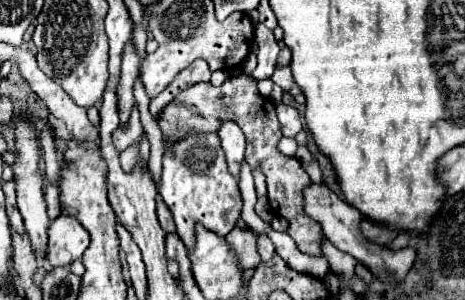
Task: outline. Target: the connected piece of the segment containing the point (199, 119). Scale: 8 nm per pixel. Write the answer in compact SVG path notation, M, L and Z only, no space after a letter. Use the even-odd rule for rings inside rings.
M236 75L224 81L224 85L214 87L212 83L196 83L182 93L176 95L176 99L162 111L158 125L166 137L166 145L182 139L188 131L218 131L218 127L224 121L234 121L240 125L242 133L246 135L246 161L250 167L262 167L266 175L266 187L268 187L268 201L274 211L274 215L280 215L288 219L288 235L296 241L298 249L306 255L322 255L320 251L320 239L322 229L320 225L310 219L304 213L302 205L302 191L310 185L308 173L300 167L300 161L296 157L286 157L276 149L276 143L280 141L280 123L276 119L274 103L258 93L256 81L250 75Z

